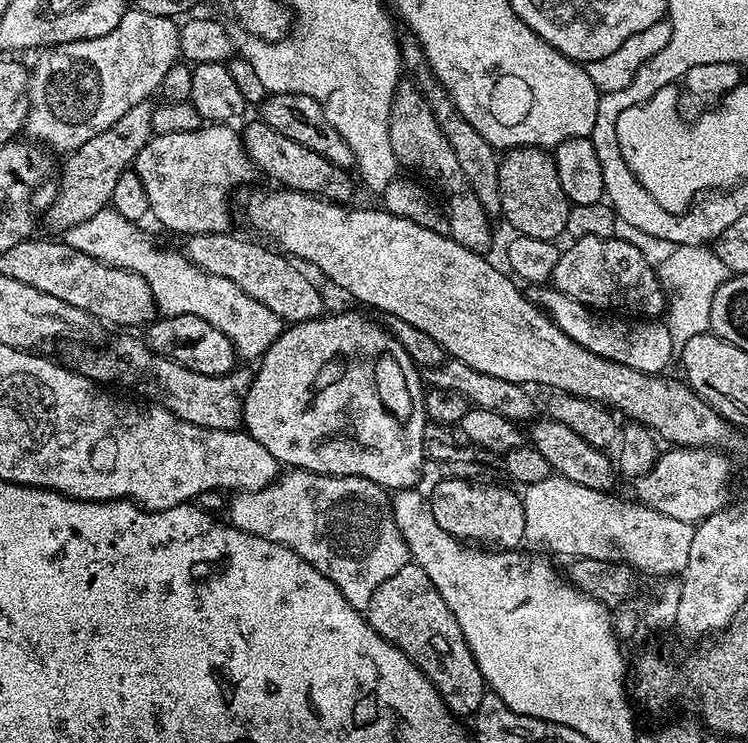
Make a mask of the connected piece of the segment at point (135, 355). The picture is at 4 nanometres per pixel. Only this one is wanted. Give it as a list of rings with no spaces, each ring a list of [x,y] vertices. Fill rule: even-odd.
[[[124,336],[116,348],[89,354],[86,375],[100,386],[120,383],[124,388],[136,388],[140,395],[137,397],[160,404],[178,419],[194,426],[234,432],[244,423],[244,395],[248,393],[254,375],[253,369],[248,368],[237,367],[226,376],[198,374],[168,356],[157,356],[143,339]]]

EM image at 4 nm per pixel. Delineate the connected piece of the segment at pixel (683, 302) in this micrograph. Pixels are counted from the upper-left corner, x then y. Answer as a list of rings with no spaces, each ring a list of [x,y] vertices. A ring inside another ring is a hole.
[[[681,244],[673,247],[659,263],[657,276],[661,287],[671,293],[666,308],[665,324],[670,330],[673,349],[682,350],[686,342],[705,335],[711,329],[710,308],[718,286],[731,279],[732,273],[726,262],[722,261],[715,249],[707,245],[690,246]],[[672,292],[675,294],[672,295]]]

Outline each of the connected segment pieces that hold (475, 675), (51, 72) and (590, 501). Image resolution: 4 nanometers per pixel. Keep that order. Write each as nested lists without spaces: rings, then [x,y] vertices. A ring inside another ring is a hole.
[[[409,562],[398,574],[386,578],[370,598],[366,619],[382,638],[398,646],[398,650],[406,653],[418,670],[426,674],[453,716],[465,718],[476,713],[486,691],[482,670],[478,670],[478,662],[474,662],[474,654],[470,654],[458,618],[454,618],[450,606],[446,606],[422,566]]]
[[[128,10],[122,22],[118,22],[110,34],[55,44],[53,48],[41,51],[39,56],[40,61],[31,65],[28,77],[28,117],[23,131],[29,132],[33,136],[29,137],[37,145],[71,154],[78,146],[82,146],[82,142],[90,142],[90,138],[114,126],[114,122],[118,122],[126,110],[149,99],[153,95],[151,92],[155,93],[159,89],[166,72],[181,59],[180,29],[173,17]]]
[[[555,474],[527,485],[522,492],[526,514],[525,541],[549,553],[591,561],[612,560],[617,552],[623,563],[648,576],[672,578],[672,575],[680,574],[689,561],[695,527],[638,502],[623,504],[608,495],[612,494],[590,490],[590,486],[578,486],[578,482],[570,482],[570,478]]]

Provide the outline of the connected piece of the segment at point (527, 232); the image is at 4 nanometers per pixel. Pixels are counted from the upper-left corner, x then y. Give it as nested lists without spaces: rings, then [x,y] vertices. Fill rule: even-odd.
[[[514,148],[503,153],[500,162],[500,197],[502,198],[502,206],[500,211],[503,219],[508,219],[508,224],[521,236],[529,236],[530,238],[546,239],[555,241],[558,236],[563,237],[565,235],[565,228],[567,226],[567,214],[570,209],[566,194],[562,190],[562,182],[558,182],[558,170],[556,169],[556,161],[551,151],[542,148]]]

